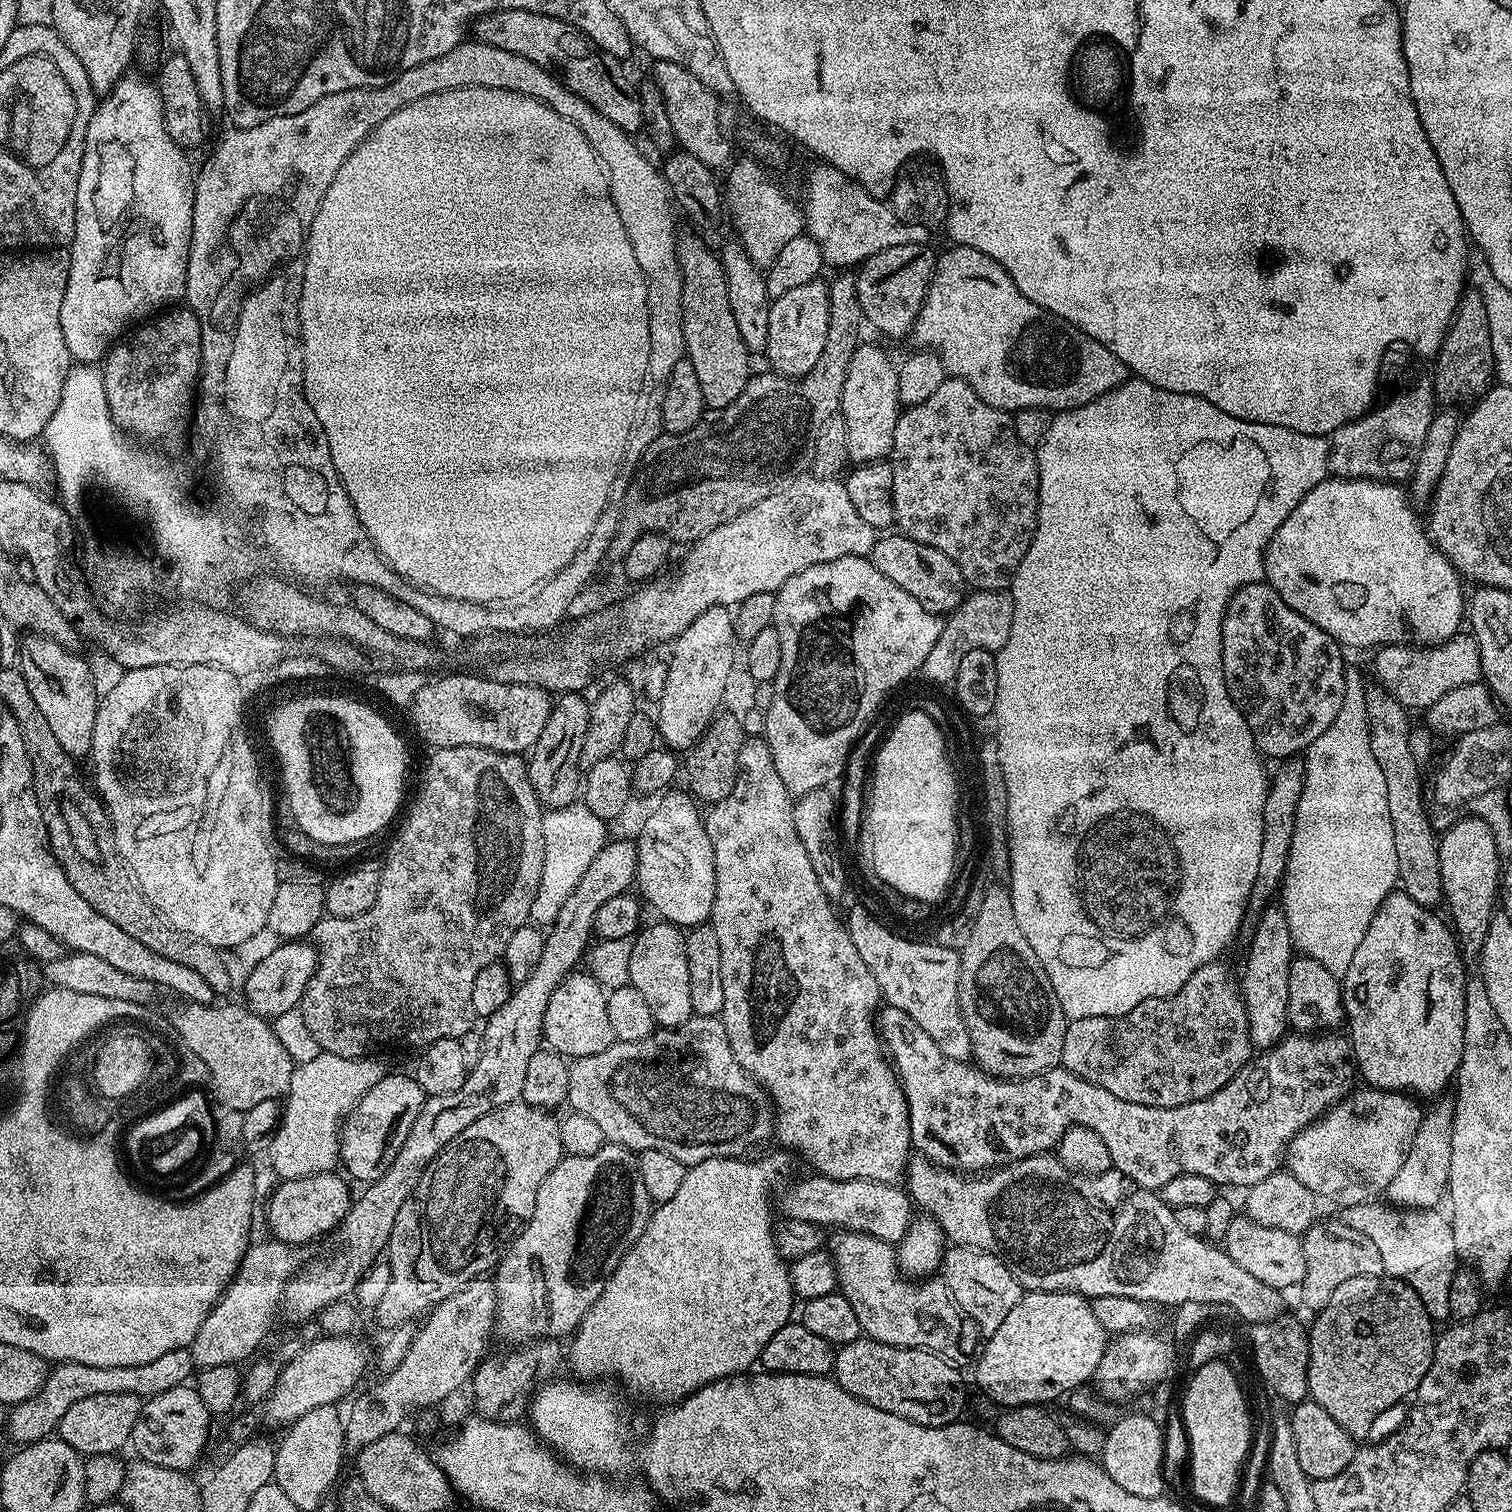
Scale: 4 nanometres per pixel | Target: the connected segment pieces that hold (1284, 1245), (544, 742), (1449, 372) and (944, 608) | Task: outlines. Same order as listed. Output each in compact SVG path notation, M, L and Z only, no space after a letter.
M1233 1215L1230 1230L1222 1238L1224 1252L1247 1270L1258 1282L1266 1282L1266 1286L1274 1286L1281 1290L1295 1289L1306 1274L1306 1254L1304 1242L1300 1236L1286 1234L1286 1230L1274 1230L1270 1226L1258 1226L1249 1216Z
M561 692L555 697L550 718L546 718L546 727L527 757L528 776L532 779L536 797L545 809L564 808L581 795L580 755L582 741L586 739L586 726L590 726L592 709L589 697L586 697L579 692Z
M1468 286L1460 295L1456 316L1444 336L1440 351L1434 357L1436 380L1434 395L1441 405L1456 406L1459 400L1475 401L1484 395L1494 376L1489 319L1486 318L1486 303L1482 302L1479 290Z
M892 534L881 535L877 539L876 545L872 547L870 553L872 565L881 574L886 574L886 578L890 578L890 582L894 582L894 586L902 586L902 590L906 590L906 594L910 594L910 598L918 598L918 602L922 602L922 606L927 612L937 614L953 612L963 602L966 595L966 581L962 570L958 570L958 566L954 566L954 562L950 562L950 558L946 558L946 554L942 554L942 550L934 550L934 546L914 542L910 537L903 534L888 535Z

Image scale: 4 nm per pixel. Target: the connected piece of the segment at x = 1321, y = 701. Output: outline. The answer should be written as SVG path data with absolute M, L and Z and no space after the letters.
M1267 582L1247 584L1233 594L1226 606L1226 614L1222 622L1222 666L1224 667L1224 677L1226 678L1226 690L1233 702L1238 706L1238 710L1246 718L1256 747L1260 749L1265 757L1273 756L1273 761L1276 762L1285 758L1295 757L1300 754L1303 748L1311 749L1315 745L1316 739L1326 734L1326 730L1334 722L1334 718L1338 718L1338 710L1342 710L1342 702L1344 701L1346 661L1344 661L1343 654L1345 655L1341 645L1337 644L1334 638L1330 638L1325 632L1318 630L1318 626L1314 626L1306 618L1302 618L1302 614L1290 610L1290 606L1286 606L1286 602L1282 602L1282 598L1272 589L1271 584Z

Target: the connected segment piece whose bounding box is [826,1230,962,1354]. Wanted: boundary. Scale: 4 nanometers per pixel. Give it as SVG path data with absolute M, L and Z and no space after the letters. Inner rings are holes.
M836 1230L826 1244L836 1267L840 1295L854 1306L860 1331L867 1339L899 1348L921 1348L927 1352L952 1354L960 1340L961 1313L940 1278L917 1282L902 1271L895 1247L870 1234Z

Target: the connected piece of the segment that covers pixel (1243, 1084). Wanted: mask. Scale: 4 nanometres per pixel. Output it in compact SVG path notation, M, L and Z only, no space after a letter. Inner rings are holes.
M884 1006L879 1009L878 1031L886 1049L886 1055L892 1067L895 1068L896 1077L899 1078L904 1091L906 1106L910 1114L910 1134L912 1135L913 1149L919 1155L925 1156L927 1160L931 1160L933 1164L938 1165L939 1168L951 1168L954 1172L965 1174L983 1174L994 1168L1002 1168L1005 1164L1013 1164L1015 1160L1051 1153L1062 1138L1062 1134L1066 1134L1066 1130L1070 1130L1074 1126L1086 1126L1090 1130L1094 1130L1094 1134L1101 1136L1102 1142L1106 1142L1106 1150L1110 1150L1113 1169L1126 1174L1126 1178L1130 1178L1135 1184L1143 1188L1163 1190L1166 1182L1170 1182L1170 1178L1178 1178L1178 1174L1202 1174L1202 1178L1210 1178L1210 1182L1214 1182L1217 1186L1233 1184L1234 1187L1240 1188L1239 1190L1247 1190L1253 1188L1258 1182L1262 1182L1262 1178L1270 1178L1270 1174L1281 1171L1282 1161L1285 1159L1290 1141L1307 1124L1324 1115L1335 1104L1340 1103L1354 1088L1354 1083L1352 1084L1352 1072L1354 1076L1352 1045L1349 1037L1344 1034L1341 1034L1341 1036L1336 1036L1340 1034L1285 1035L1284 1039L1279 1040L1275 1046L1261 1051L1233 1080L1226 1082L1226 1086L1222 1086L1222 1090L1189 1104L1174 1104L1171 1108L1159 1108L1158 1106L1142 1106L1138 1102L1126 1102L1118 1094L1110 1094L1110 1090L1106 1090L1102 1086L1094 1086L1094 1082L1086 1082L1072 1072L1067 1072L1062 1066L1039 1072L1036 1076L1025 1076L1018 1080L1001 1080L999 1076L989 1076L988 1073L980 1071L971 1063L946 1058L946 1054L942 1054L942 1050L938 1050L936 1043L909 1016L902 1014L902 1010L897 1008Z

